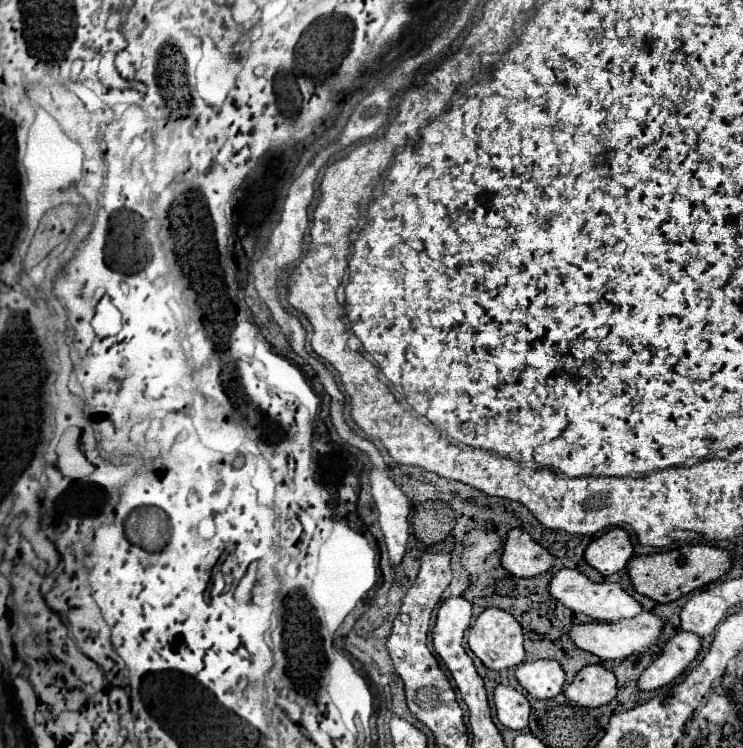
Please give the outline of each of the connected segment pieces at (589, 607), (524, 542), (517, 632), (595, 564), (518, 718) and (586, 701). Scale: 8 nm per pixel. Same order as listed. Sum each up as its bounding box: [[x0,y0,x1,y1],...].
[[550,568,642,622],[502,528,556,578],[468,608,524,670],[584,528,634,576],[494,684,530,730],[564,664,616,708]]

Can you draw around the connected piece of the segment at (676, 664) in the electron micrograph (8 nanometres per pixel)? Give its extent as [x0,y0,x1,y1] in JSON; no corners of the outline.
[638,632,700,692]

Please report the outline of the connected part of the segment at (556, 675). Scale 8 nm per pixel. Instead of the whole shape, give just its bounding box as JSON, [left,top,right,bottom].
[516,660,564,700]

